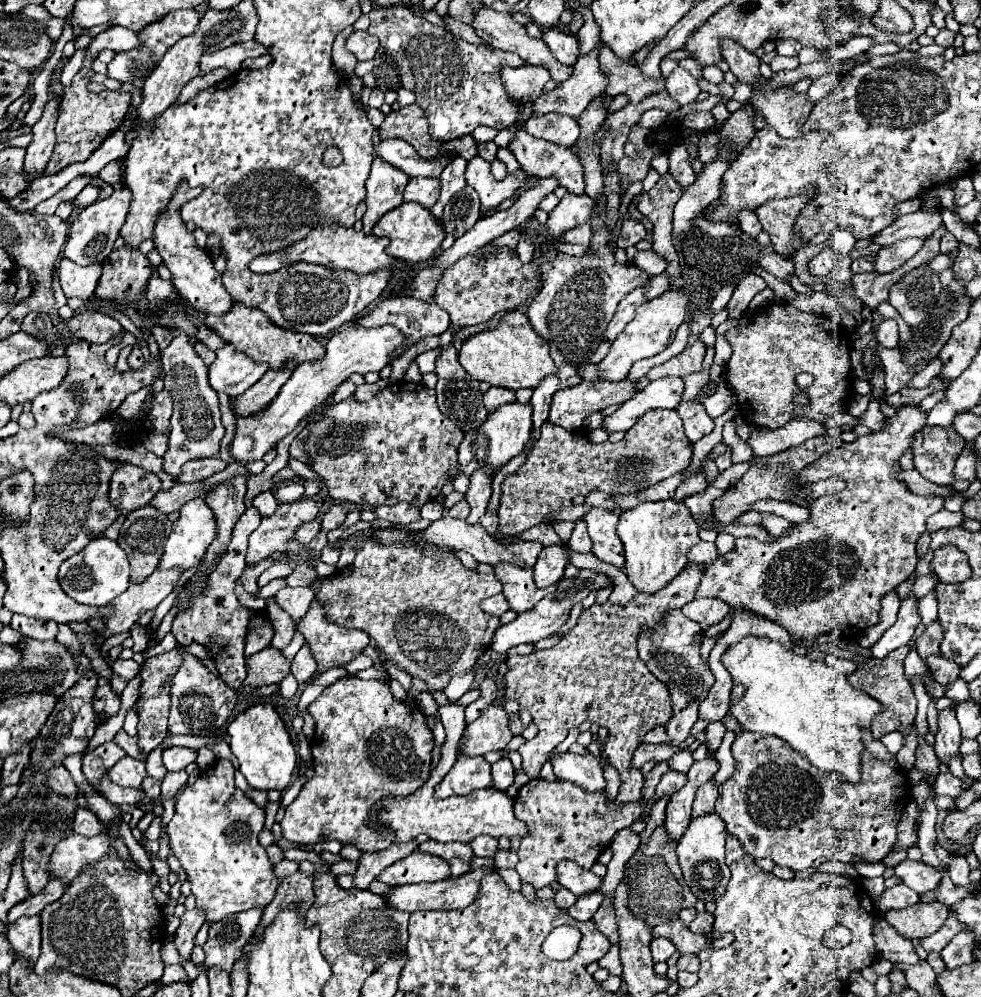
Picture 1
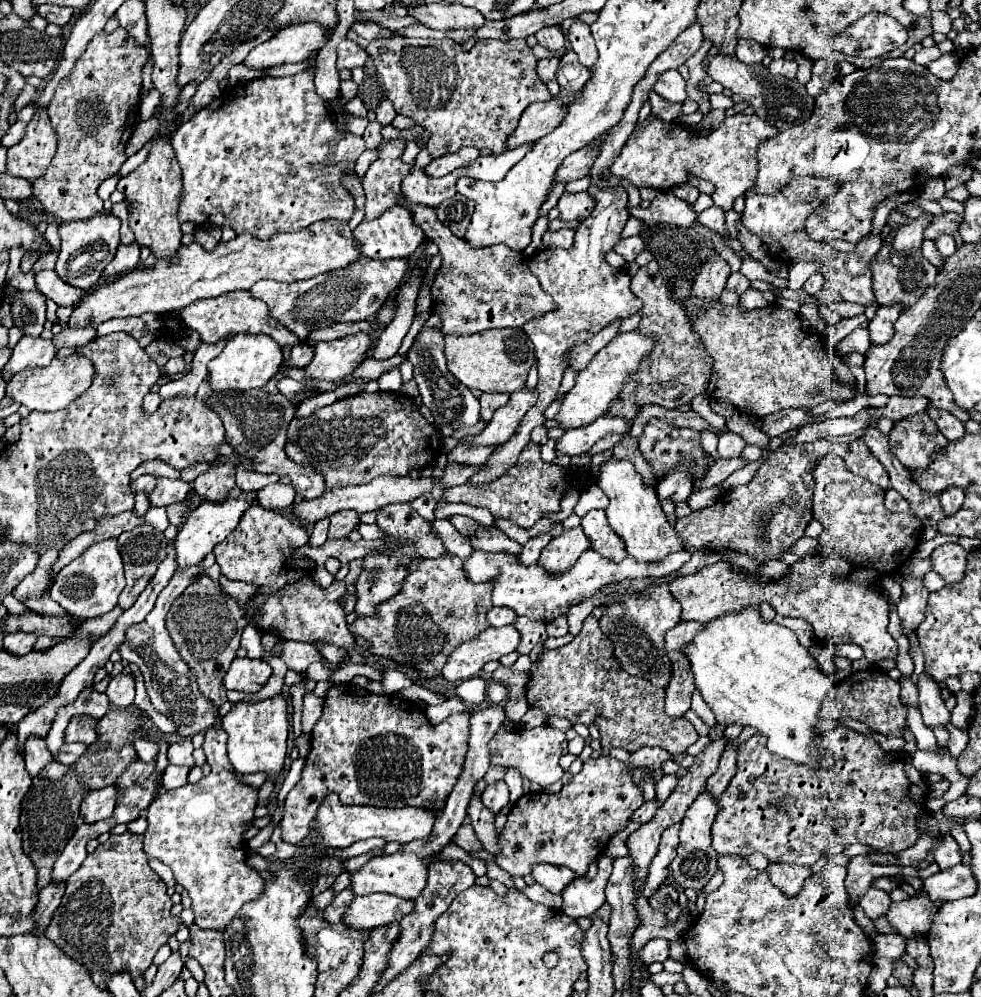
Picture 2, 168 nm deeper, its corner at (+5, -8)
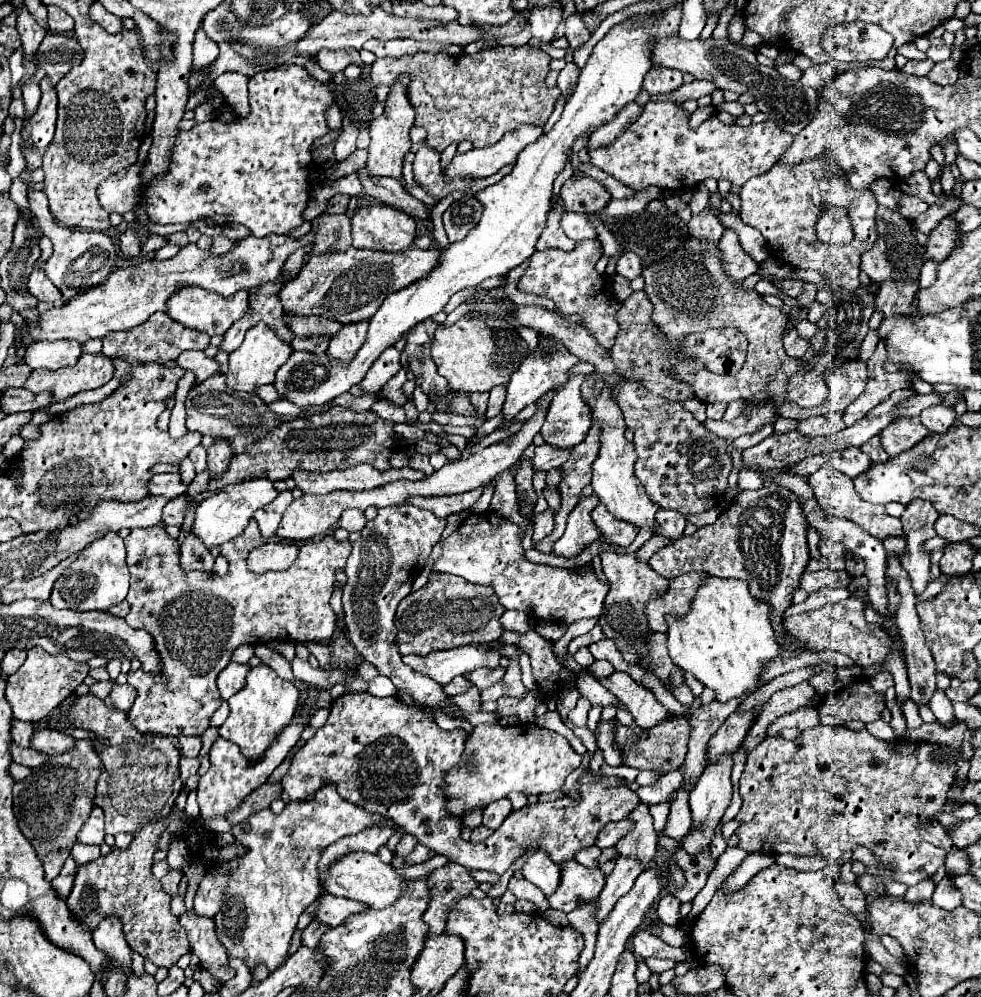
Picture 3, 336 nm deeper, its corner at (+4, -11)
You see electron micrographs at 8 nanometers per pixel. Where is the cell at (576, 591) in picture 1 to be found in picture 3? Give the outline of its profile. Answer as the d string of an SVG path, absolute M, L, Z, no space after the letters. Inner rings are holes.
M472 644L472 646L458 646L450 650L440 650L440 652L430 652L428 656L402 656L402 662L410 666L414 672L424 674L438 682L440 686L448 684L454 676L460 676L464 672L470 672L474 668L486 666L494 670L500 662L498 650L490 648L500 648L502 644Z

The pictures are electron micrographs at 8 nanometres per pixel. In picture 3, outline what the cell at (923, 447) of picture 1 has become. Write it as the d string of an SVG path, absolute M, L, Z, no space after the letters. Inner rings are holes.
M904 416L886 426L880 432L880 440L890 456L898 456L898 452L912 448L914 444L918 444L918 440L922 440L928 434L930 432L922 426L918 416Z

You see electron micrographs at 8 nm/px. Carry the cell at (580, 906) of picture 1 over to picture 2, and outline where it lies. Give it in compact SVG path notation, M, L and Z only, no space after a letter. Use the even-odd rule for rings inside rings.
M609 855L599 857L599 873L593 881L587 881L585 877L577 877L569 889L565 889L563 897L563 907L561 911L573 919L579 917L591 917L595 909L599 909L605 903L605 885L611 875L615 859Z

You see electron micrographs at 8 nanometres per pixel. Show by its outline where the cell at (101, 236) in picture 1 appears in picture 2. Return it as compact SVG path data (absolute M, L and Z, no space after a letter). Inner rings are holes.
M99 213L99 215L93 215L91 219L61 223L59 227L61 253L55 267L59 277L73 287L79 287L85 291L91 289L101 279L103 269L115 257L115 251L119 247L119 227L121 227L121 221L113 213Z

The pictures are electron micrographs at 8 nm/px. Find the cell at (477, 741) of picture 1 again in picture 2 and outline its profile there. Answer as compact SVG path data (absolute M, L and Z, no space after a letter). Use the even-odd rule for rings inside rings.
M541 725L535 729L523 729L523 727L515 727L511 731L505 731L505 727L501 727L495 737L489 743L491 749L491 765L505 765L505 767L517 767L521 771L523 777L539 783L541 787L553 785L555 781L559 781L563 777L563 767L559 765L561 759L561 747L559 743L565 741L565 733L557 731L549 725Z

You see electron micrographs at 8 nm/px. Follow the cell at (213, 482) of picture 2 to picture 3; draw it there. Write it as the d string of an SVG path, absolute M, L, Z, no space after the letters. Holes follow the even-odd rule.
M216 438L214 444L208 448L208 468L212 472L212 476L226 472L226 468L230 466L230 456L232 456L232 448L228 440Z

